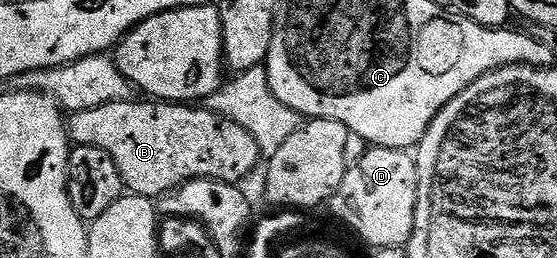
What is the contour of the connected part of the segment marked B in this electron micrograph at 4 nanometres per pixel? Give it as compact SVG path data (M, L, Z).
M134 99L119 103L103 103L91 111L74 113L68 118L70 142L74 146L99 147L111 155L126 190L130 194L150 199L160 199L166 193L187 181L211 179L230 183L244 182L244 177L262 160L260 147L247 131L233 121L191 103L174 103L156 99Z

